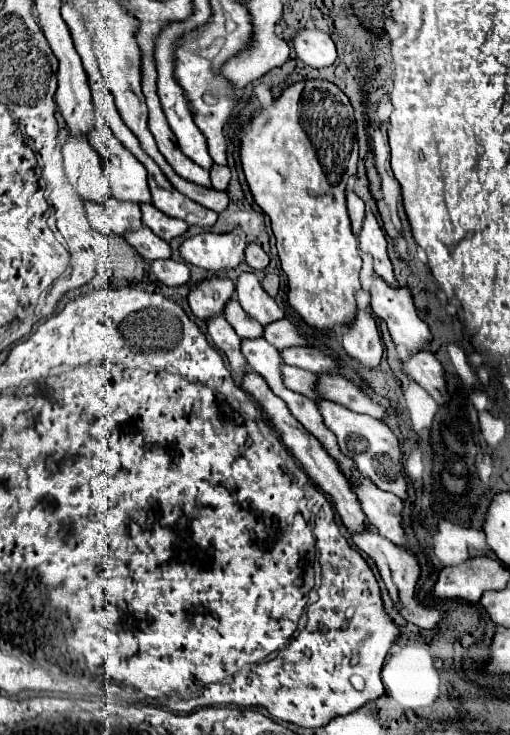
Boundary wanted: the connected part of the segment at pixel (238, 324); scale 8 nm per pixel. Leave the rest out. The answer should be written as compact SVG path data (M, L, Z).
M233 297L231 303L227 303L225 311L223 311L225 319L229 321L229 325L235 329L237 335L241 335L241 339L253 339L253 337L261 337L263 335L263 325L255 319L251 319L241 305L237 303L237 299Z

